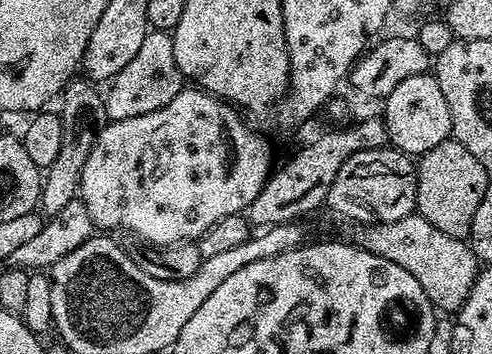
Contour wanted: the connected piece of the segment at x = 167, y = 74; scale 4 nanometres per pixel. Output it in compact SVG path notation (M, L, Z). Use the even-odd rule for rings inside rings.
M150 31L146 39L142 39L142 47L138 55L118 71L103 94L104 110L108 121L118 119L134 119L134 115L146 115L149 111L158 111L158 107L166 107L174 95L185 88L186 79L180 73L178 63L174 63L174 43L172 33L168 31Z

